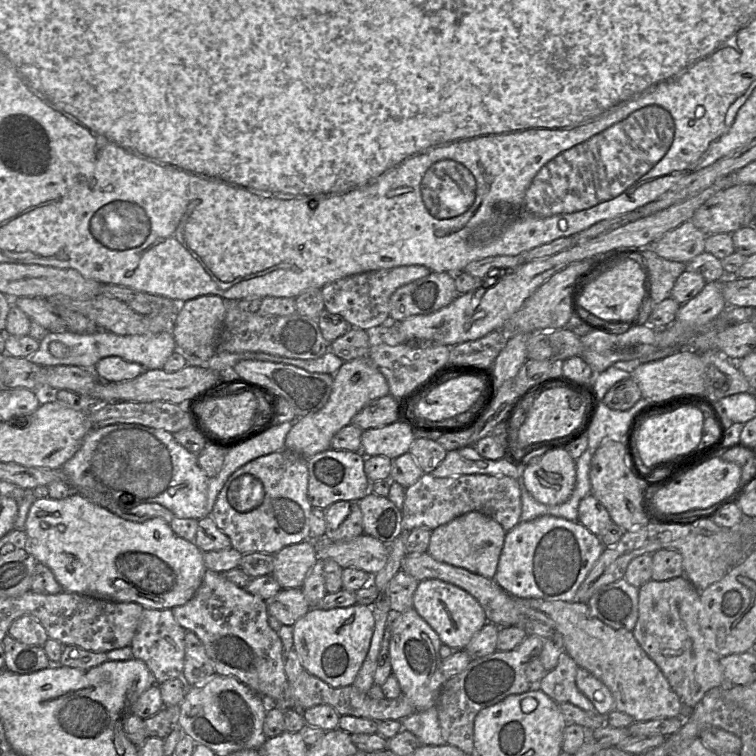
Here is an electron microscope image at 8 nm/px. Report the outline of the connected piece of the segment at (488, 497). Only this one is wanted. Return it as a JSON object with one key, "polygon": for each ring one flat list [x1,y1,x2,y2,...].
{"polygon":[[423,473,414,484,405,489,400,511,403,532,409,532,417,527,433,530,471,511,493,518,508,532,520,522,522,512,520,484,515,478,506,475,464,474,435,477,431,473]]}

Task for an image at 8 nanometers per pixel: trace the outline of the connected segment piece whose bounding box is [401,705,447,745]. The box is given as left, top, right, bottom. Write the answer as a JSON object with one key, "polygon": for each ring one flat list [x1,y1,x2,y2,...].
{"polygon":[[436,705,423,711,415,711,401,720,402,729,412,732,422,745,444,745]]}

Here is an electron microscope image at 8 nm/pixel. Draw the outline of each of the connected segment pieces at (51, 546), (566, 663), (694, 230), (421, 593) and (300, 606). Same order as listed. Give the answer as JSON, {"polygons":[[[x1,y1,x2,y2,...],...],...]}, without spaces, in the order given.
{"polygons":[[[73,492,72,495,61,500,55,500,49,497,34,500,31,507,29,508,24,525,24,531,29,540,31,553,38,563,47,566,52,571,55,579,62,587,64,592,91,596,112,602,137,603,140,604,143,609,172,609,174,607,184,605,194,596,198,590,207,570,203,560,204,552,198,548,194,541,188,541,178,536,171,529,169,523,164,519,152,518,141,523,127,521,111,513,105,508,88,501,86,498,76,492]],[[564,651,556,667,546,672,537,686,556,703,571,703,585,711,595,712,594,705,576,685,577,668,577,663]],[[690,220,665,233,651,247,660,257,688,263,704,252,707,235]],[[439,579,419,581,413,596,413,608,438,634,441,642,454,650,464,650,487,623,483,608,471,594]],[[284,588,266,601,268,614,282,624,293,624,312,607,306,599,302,588]]]}

